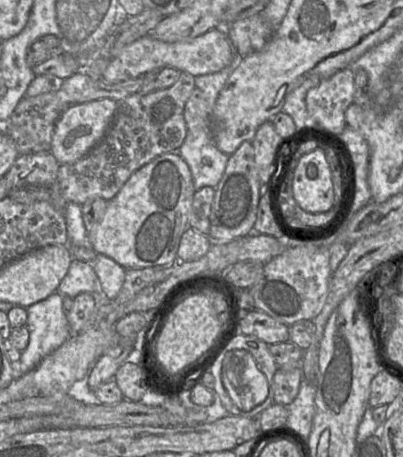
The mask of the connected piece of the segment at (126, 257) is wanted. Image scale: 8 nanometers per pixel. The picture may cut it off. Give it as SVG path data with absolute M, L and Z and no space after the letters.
M179 153L159 155L133 172L119 192L107 201L101 221L88 231L88 245L97 254L112 258L125 269L169 266L177 259L181 237L190 227L189 216L195 192L190 168Z

